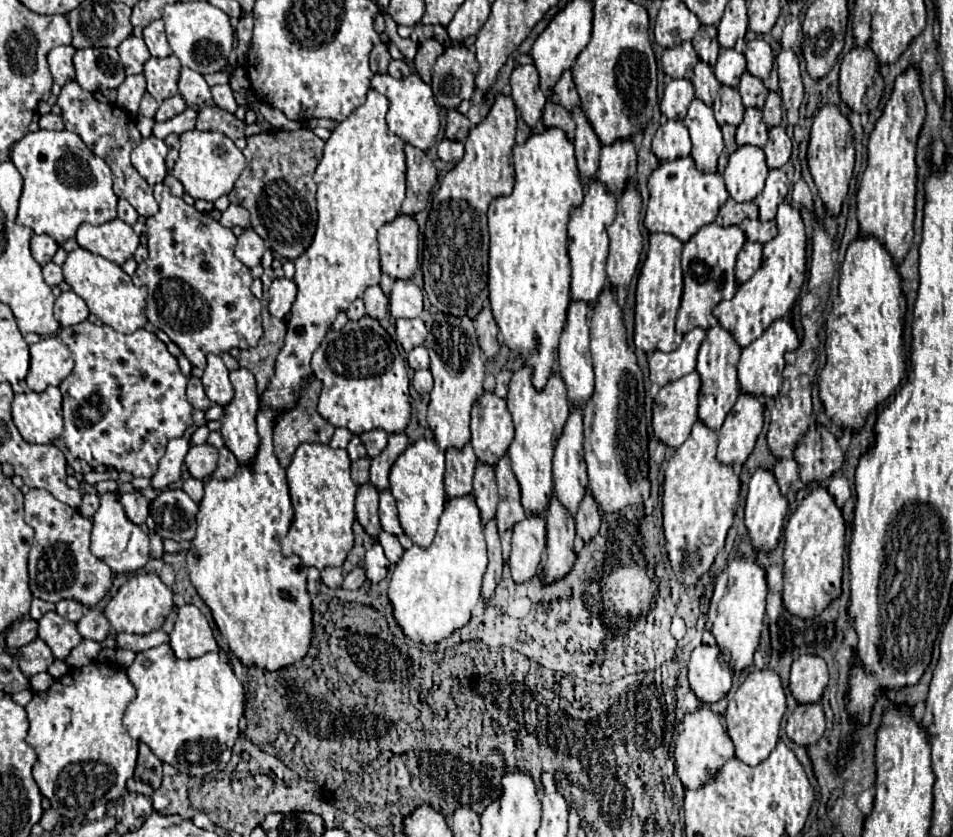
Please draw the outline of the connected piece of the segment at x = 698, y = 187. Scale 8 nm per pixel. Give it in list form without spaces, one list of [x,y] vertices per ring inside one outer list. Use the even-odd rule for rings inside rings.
[[[679,157],[675,161],[663,161],[647,181],[649,203],[645,213],[645,227],[649,231],[661,231],[675,235],[679,241],[687,241],[699,231],[699,227],[713,223],[719,207],[729,199],[723,175],[719,171],[703,173],[697,169],[693,157]]]

